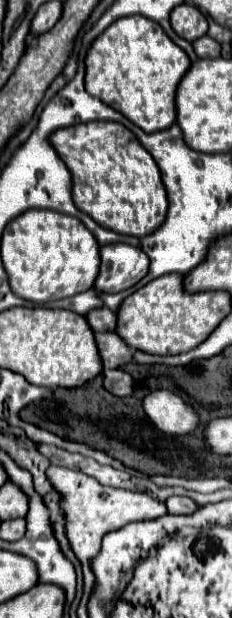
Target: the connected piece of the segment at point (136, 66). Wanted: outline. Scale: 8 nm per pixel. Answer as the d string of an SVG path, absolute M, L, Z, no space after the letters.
M125 16L115 20L91 44L85 64L87 92L127 116L133 124L145 132L159 132L175 124L175 92L191 62L157 22L151 22L145 16Z

